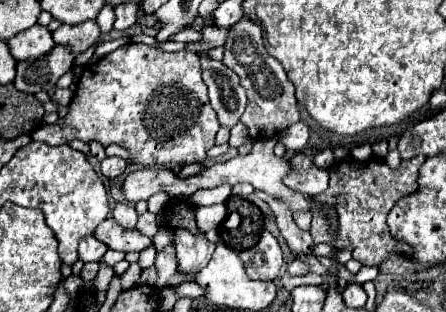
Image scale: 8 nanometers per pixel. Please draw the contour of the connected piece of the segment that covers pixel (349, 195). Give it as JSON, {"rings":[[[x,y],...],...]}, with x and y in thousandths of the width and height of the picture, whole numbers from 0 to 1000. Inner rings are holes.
{"rings":[[[834,500],[816,519],[803,519],[794,506],[749,519],[735,538],[740,590],[735,590],[731,615],[722,615],[722,628],[700,635],[704,699],[700,699],[695,750],[700,750],[704,782],[735,776],[749,795],[789,788],[789,801],[794,801],[789,821],[798,833],[807,833],[816,853],[834,853],[834,846],[848,853],[852,840],[870,833],[874,814],[897,814],[910,833],[924,833],[924,814],[928,814],[924,795],[915,782],[901,782],[901,776],[879,763],[870,718],[865,718],[865,692],[897,635],[937,615],[937,545],[942,545],[942,532],[946,532],[946,500],[901,513],[888,545],[879,545],[861,513],[852,513],[843,500]],[[731,667],[753,673],[758,744],[740,737]]]}

